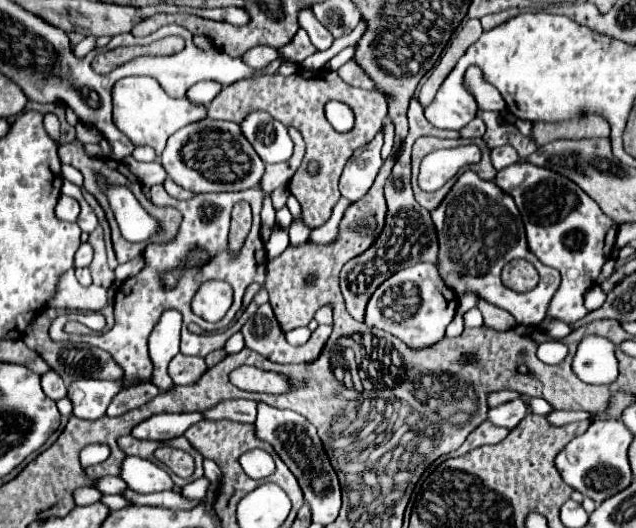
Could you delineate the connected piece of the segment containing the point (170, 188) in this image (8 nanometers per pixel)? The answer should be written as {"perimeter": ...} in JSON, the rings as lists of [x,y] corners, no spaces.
{"perimeter":[[[167,178],[165,182],[163,182],[163,186],[165,186],[165,190],[173,196],[173,198],[179,198],[179,200],[187,200],[187,198],[193,198],[193,192],[187,192],[185,188],[181,188],[181,186],[177,186],[171,178]]]}

